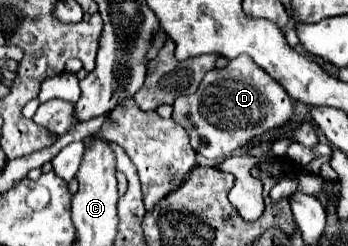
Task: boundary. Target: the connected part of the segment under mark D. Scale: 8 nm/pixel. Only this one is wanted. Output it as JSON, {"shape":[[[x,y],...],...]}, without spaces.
{"shape":[[[240,55],[228,61],[224,69],[212,69],[194,95],[178,97],[172,119],[188,131],[190,145],[198,155],[222,161],[270,129],[290,125],[294,119],[294,101],[250,57]]]}

